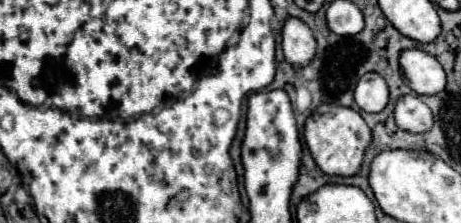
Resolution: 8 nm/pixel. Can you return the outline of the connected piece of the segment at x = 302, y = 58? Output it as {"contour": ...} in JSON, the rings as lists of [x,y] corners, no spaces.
{"contour":[[[290,16],[282,28],[282,52],[292,66],[308,64],[316,54],[316,40],[312,30],[300,20]]]}

